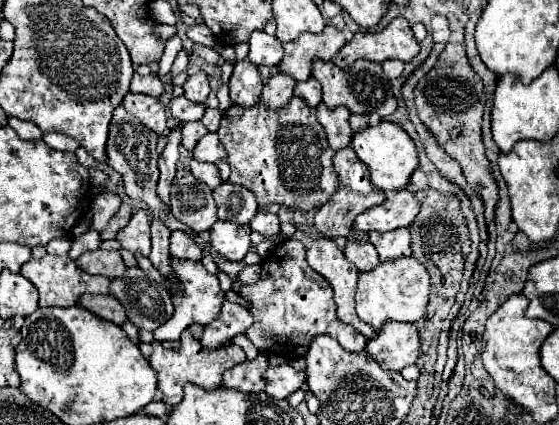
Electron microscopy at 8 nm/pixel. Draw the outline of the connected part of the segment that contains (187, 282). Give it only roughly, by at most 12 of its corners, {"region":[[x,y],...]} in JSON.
{"region":[[138,253],[138,267],[170,293],[174,315],[154,337],[176,341],[218,317],[224,293],[202,261],[170,257],[178,289]]}

